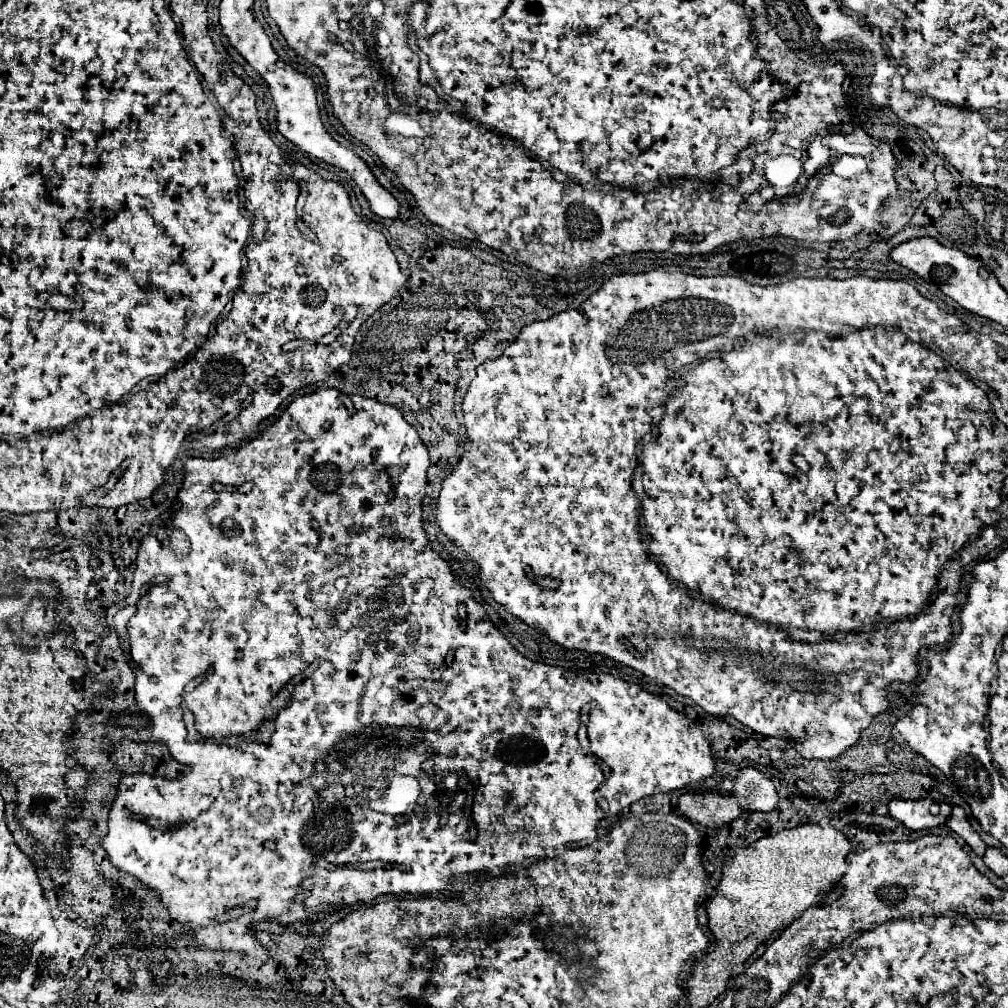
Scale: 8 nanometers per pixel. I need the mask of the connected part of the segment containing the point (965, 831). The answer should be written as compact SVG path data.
M954 807L954 809L952 809L952 815L948 817L946 825L948 825L956 835L960 835L960 837L972 847L972 851L974 851L978 857L984 855L986 843L984 843L984 841L980 839L980 835L972 829L972 825L970 825L970 821L968 821L968 817L966 817L966 813L964 813L962 807Z

